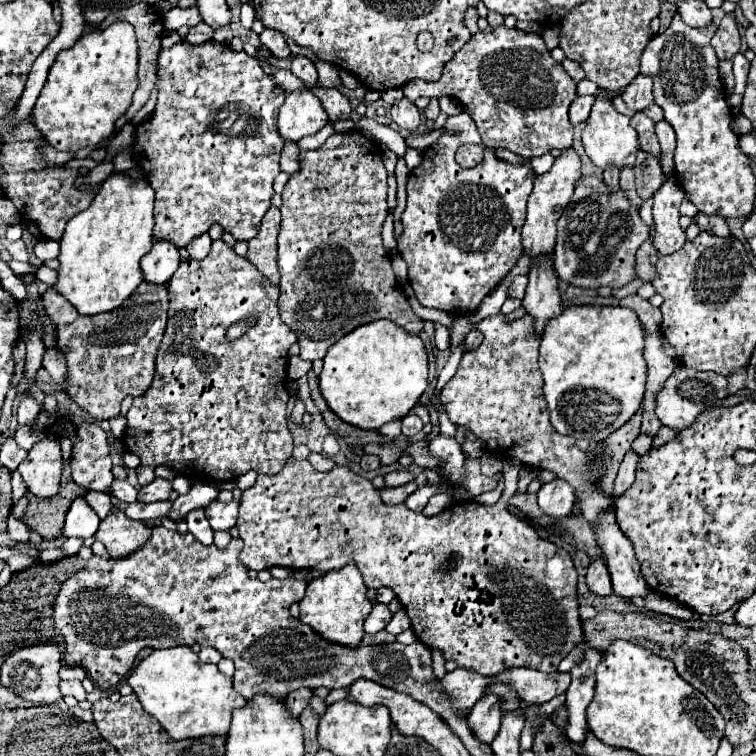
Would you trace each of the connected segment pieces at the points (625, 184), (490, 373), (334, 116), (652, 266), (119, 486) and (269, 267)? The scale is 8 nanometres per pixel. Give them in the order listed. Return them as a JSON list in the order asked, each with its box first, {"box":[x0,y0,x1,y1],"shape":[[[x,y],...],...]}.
[{"box":[620,166,642,206],"shape":[[[626,166],[626,168],[622,170],[622,174],[620,174],[620,188],[628,194],[628,198],[630,198],[630,202],[632,202],[634,206],[642,206],[642,200],[640,200],[640,196],[636,194],[634,168],[632,168],[632,166]]]},{"box":[442,314,612,524],"shape":[[[494,314],[494,316],[484,318],[476,326],[484,334],[484,342],[480,344],[478,350],[464,352],[456,376],[442,390],[442,404],[446,406],[450,420],[456,426],[464,426],[466,430],[470,430],[478,438],[482,438],[490,452],[496,452],[502,458],[506,458],[506,456],[518,458],[526,466],[550,470],[558,478],[564,478],[566,482],[570,482],[574,486],[576,498],[582,506],[582,516],[590,524],[594,524],[600,514],[604,514],[612,508],[612,502],[604,494],[596,494],[588,486],[588,472],[582,468],[584,466],[584,452],[576,446],[576,440],[568,438],[568,436],[560,436],[560,434],[556,434],[556,430],[552,430],[552,424],[548,420],[548,406],[546,406],[544,396],[542,396],[544,382],[542,382],[542,374],[538,370],[540,336],[534,334],[534,326],[530,326],[530,324],[532,324],[532,318],[528,318],[528,314],[522,316],[520,320],[514,320],[514,322],[506,322],[506,318],[502,314]]]},{"box":[312,88,352,122],"shape":[[[316,88],[316,90],[312,90],[312,92],[314,92],[314,94],[318,96],[318,100],[322,102],[322,106],[324,106],[324,110],[326,110],[330,122],[338,122],[338,120],[348,120],[348,118],[350,118],[350,112],[352,112],[350,102],[348,102],[348,98],[346,98],[344,94],[340,94],[336,88]]]},{"box":[636,240,658,282],"shape":[[[648,240],[636,254],[636,272],[642,282],[652,282],[656,278],[656,262],[658,262],[658,250]]]},{"box":[108,480,138,502],"shape":[[[114,480],[108,492],[110,492],[114,498],[122,500],[122,502],[136,502],[136,496],[138,496],[136,488],[134,488],[134,486],[130,486],[126,480],[124,480],[124,482]]]},{"box":[248,206,280,284],"shape":[[[272,206],[264,218],[256,238],[248,242],[248,260],[272,282],[278,284],[280,272],[276,266],[276,238],[280,230],[280,210]]]}]

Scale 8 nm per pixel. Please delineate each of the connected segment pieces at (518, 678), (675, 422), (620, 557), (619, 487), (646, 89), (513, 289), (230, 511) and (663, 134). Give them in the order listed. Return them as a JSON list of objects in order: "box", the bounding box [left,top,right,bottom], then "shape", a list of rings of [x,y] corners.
[{"box":[496,670,570,704],"shape":[[[506,670],[496,678],[510,680],[526,704],[544,704],[564,694],[570,686],[570,674],[562,672],[540,674],[536,670]]]},{"box":[656,366,728,432],"shape":[[[676,366],[672,378],[668,378],[664,386],[656,392],[656,416],[662,422],[662,426],[670,426],[680,432],[682,428],[690,426],[700,412],[720,406],[720,402],[728,396],[726,386],[728,380],[716,372],[700,372],[688,366]]]},{"box":[594,512,650,600],"shape":[[[612,512],[600,518],[600,522],[594,526],[594,534],[598,546],[606,554],[606,566],[612,576],[614,594],[624,600],[632,600],[636,596],[644,598],[650,592],[650,588],[640,574],[640,566],[634,558],[632,544],[618,528]]]},{"box":[612,450,640,498],"shape":[[[632,450],[624,456],[616,482],[614,482],[614,490],[612,490],[612,498],[620,498],[632,484],[634,484],[634,472],[636,472],[636,464],[638,464],[640,456],[634,454]]]},{"box":[620,74,652,112],"shape":[[[638,74],[620,96],[628,108],[634,108],[636,112],[644,110],[652,102],[652,78]]]},{"box":[508,276,528,300],"shape":[[[516,276],[516,278],[510,282],[510,286],[508,286],[508,296],[522,300],[522,298],[524,298],[526,284],[528,284],[528,276]]]},{"box":[206,500,238,530],"shape":[[[214,500],[206,506],[206,516],[214,530],[230,530],[236,526],[238,520],[238,502],[232,500],[228,504],[222,504]]]},{"box":[656,120,676,176],"shape":[[[660,120],[656,122],[656,134],[662,146],[662,170],[666,172],[666,176],[672,176],[674,174],[674,146],[676,146],[674,128],[666,120]]]}]

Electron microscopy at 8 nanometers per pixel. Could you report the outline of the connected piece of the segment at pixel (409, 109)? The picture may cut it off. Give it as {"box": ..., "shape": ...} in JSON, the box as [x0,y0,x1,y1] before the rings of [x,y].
{"box":[390,98,420,132],"shape":[[[406,98],[396,100],[390,108],[392,122],[396,122],[400,128],[408,132],[416,132],[420,126],[420,110],[414,106],[414,102],[408,102]]]}

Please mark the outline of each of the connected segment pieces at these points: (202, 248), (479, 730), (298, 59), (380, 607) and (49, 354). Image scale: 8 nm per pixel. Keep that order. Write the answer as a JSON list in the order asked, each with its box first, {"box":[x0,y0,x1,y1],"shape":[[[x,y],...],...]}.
[{"box":[186,234,212,260],"shape":[[[202,234],[202,236],[194,238],[194,240],[186,246],[186,250],[188,250],[188,254],[190,254],[194,260],[202,260],[202,258],[210,252],[210,244],[212,244],[210,236],[208,236],[208,234]]]},{"box":[468,696,500,744],"shape":[[[484,696],[476,702],[468,716],[470,732],[484,744],[490,744],[500,730],[500,700],[496,696]]]},{"box":[292,56,318,88],"shape":[[[292,56],[292,74],[298,76],[308,88],[316,88],[318,86],[318,72],[316,66],[310,58],[306,56]]]},{"box":[364,604,392,634],"shape":[[[374,604],[370,616],[364,622],[364,630],[368,634],[376,634],[376,632],[384,630],[390,620],[392,620],[392,612],[388,610],[388,606],[386,604]]]},{"box":[42,348,66,388],"shape":[[[48,348],[44,352],[42,366],[48,370],[52,380],[64,388],[64,382],[66,382],[66,378],[64,378],[66,376],[66,358],[58,348]]]}]

